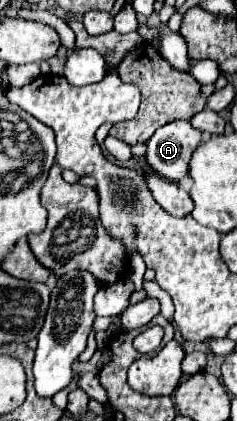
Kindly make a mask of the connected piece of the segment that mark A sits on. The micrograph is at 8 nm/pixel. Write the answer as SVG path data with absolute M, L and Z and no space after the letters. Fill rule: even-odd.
M172 121L160 127L146 143L146 163L156 171L160 177L178 183L182 177L188 175L188 161L196 149L196 145L202 141L202 133L198 129L192 129L190 121Z

